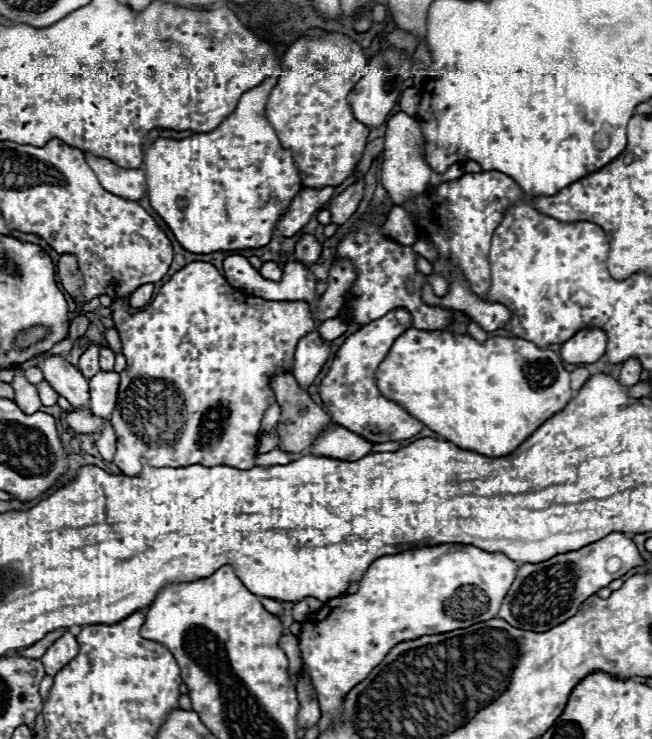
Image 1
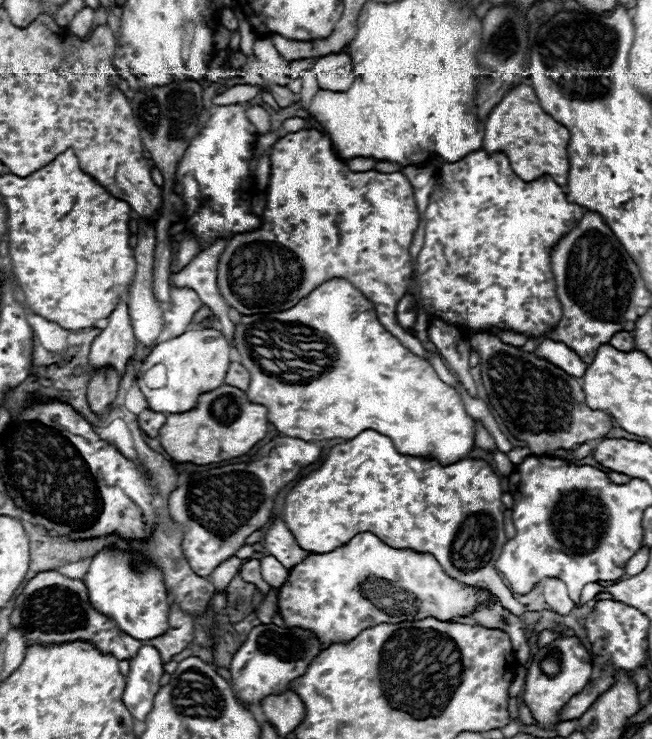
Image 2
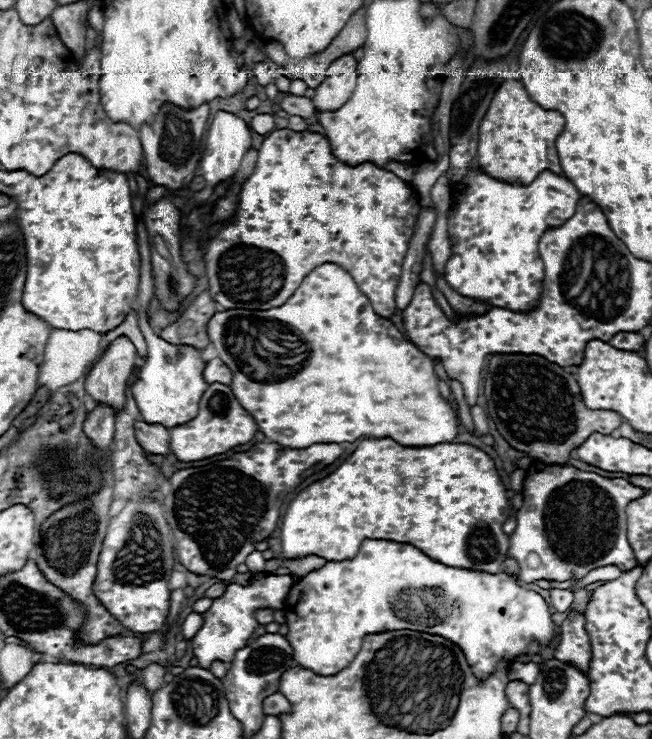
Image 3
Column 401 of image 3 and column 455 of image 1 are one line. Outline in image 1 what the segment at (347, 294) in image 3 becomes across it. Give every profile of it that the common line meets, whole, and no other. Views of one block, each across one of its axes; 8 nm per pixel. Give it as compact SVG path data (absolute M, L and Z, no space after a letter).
M408 328L400 338L396 338L388 356L378 366L374 382L388 400L400 404L410 416L424 422L448 442L492 458L506 456L516 450L572 398L570 372L564 368L564 362L556 352L540 348L524 338L514 340L508 336L492 336L486 342L476 342L468 334L444 330Z

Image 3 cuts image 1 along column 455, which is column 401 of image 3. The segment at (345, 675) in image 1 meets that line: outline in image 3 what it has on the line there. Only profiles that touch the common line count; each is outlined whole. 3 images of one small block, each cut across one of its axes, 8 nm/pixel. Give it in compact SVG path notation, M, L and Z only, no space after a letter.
M364 540L360 554L354 560L328 562L324 568L308 572L292 586L284 610L288 624L286 640L294 650L294 660L320 676L332 676L344 670L360 652L366 634L380 634L386 630L418 630L438 634L460 646L472 674L484 682L496 672L502 658L514 660L528 654L528 646L532 642L546 648L556 638L558 628L552 620L548 602L540 594L524 590L508 574L486 574L468 568L444 566L428 558L412 544L392 540Z

